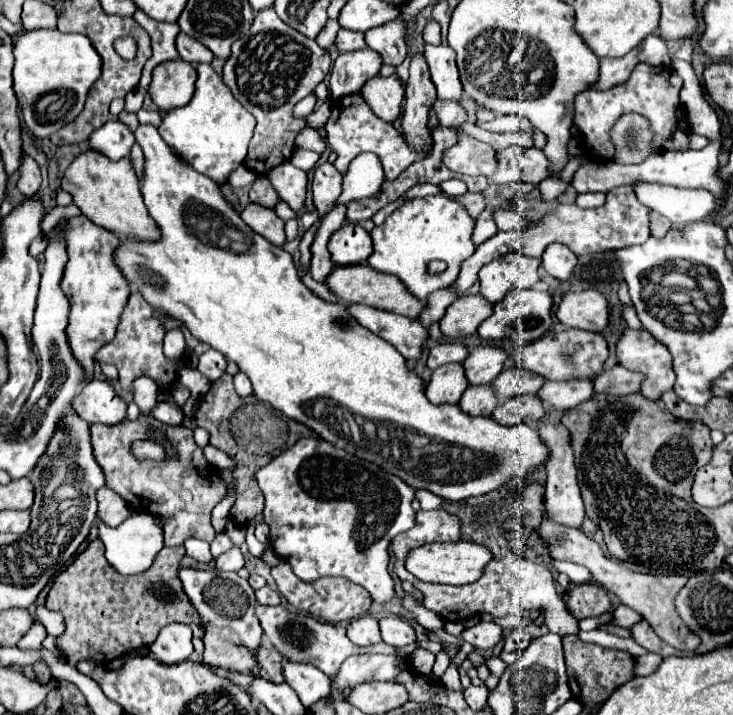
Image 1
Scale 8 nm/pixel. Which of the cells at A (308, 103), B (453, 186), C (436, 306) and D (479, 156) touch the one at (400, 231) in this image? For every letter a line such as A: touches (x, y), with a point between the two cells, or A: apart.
A: apart
B: touches (447, 195)
C: touches (437, 290)
D: apart

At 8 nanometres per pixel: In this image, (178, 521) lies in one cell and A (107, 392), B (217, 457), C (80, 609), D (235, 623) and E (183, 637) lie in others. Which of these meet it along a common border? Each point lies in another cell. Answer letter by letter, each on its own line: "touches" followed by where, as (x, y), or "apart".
A: touches (106, 423)
B: touches (209, 462)
C: touches (174, 545)
D: apart
E: apart

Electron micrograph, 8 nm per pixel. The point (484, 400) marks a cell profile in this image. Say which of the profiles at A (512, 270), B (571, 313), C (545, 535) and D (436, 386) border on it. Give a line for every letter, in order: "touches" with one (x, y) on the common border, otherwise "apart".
A: apart
B: apart
C: apart
D: touches (462, 393)

